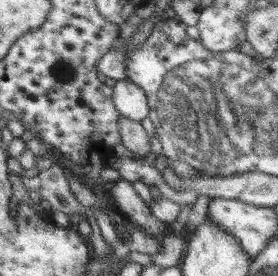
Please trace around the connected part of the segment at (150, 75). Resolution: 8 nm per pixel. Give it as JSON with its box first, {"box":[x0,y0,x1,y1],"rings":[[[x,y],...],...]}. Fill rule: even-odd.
{"box":[124,16,204,132],"rings":[[[174,16],[174,18],[164,18],[154,25],[150,37],[146,39],[146,43],[144,43],[140,49],[126,51],[126,61],[124,61],[124,64],[126,64],[127,78],[132,81],[132,83],[139,84],[140,87],[144,89],[144,93],[146,93],[146,97],[148,97],[148,117],[151,119],[154,128],[156,128],[156,132],[160,131],[160,119],[158,119],[158,115],[156,115],[156,101],[158,101],[156,91],[158,91],[158,87],[160,87],[160,83],[162,83],[162,77],[164,77],[170,69],[174,69],[174,67],[178,67],[178,65],[182,65],[182,63],[186,63],[186,61],[202,59],[204,46],[202,42],[186,34],[186,27],[187,25],[178,16]]]}

